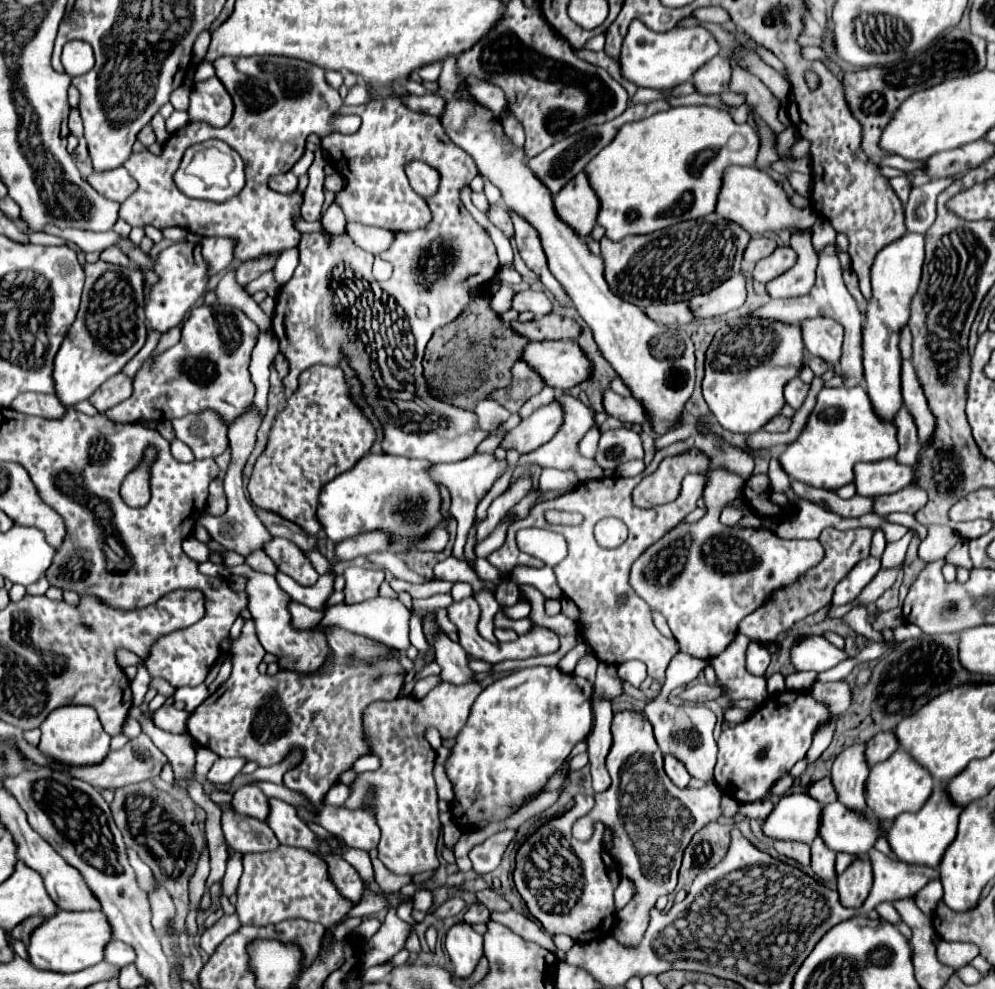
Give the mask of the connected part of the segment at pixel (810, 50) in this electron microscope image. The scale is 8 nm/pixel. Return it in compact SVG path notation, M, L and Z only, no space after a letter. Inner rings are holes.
M807 46L802 47L801 53L803 57L808 61L826 61L829 60L829 58L826 56L824 51L820 47L816 46Z

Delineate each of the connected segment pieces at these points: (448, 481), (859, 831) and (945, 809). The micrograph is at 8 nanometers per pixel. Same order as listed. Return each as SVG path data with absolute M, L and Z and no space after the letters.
M477 453L459 463L447 463L447 465L433 467L433 479L439 485L445 485L453 495L453 517L457 519L457 539L453 545L453 557L467 561L463 549L467 543L467 533L475 521L475 509L481 503L481 499L487 495L487 491L493 487L493 483L507 471L507 467L509 467L507 459L497 459L493 453Z
M835 801L823 809L819 835L833 851L865 855L885 831L883 821L877 821L873 815L861 817L861 813L853 813L853 809L845 809L845 805Z
M939 783L931 793L929 801L917 813L901 813L901 817L897 817L889 827L887 839L893 853L905 863L939 867L943 853L947 851L947 845L951 845L957 835L957 821L961 811L963 807L951 801L947 793L947 783Z

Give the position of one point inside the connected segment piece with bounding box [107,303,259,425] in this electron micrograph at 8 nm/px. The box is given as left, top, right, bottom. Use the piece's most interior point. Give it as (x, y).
(207, 369)

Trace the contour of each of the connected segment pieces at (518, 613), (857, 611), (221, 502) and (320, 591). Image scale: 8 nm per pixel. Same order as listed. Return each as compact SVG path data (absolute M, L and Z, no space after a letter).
M521 601L513 607L505 607L503 613L509 617L509 619L523 619L523 617L529 617L529 611L531 611L531 605L527 601Z
M853 607L849 613L845 613L845 615L841 617L841 621L843 621L845 625L849 625L855 633L867 637L869 641L875 641L875 643L885 641L883 635L877 633L877 631L871 627L871 623L869 623L869 613L867 613L865 607Z
M215 479L209 485L209 501L207 501L207 511L211 515L223 515L227 509L227 501L225 501L225 491L223 491L223 483L219 479Z
M280 571L275 575L275 578L281 589L285 593L289 593L289 597L295 599L297 603L303 603L303 605L307 605L311 609L325 611L325 601L333 593L335 575L321 575L319 581L313 587L303 587Z

